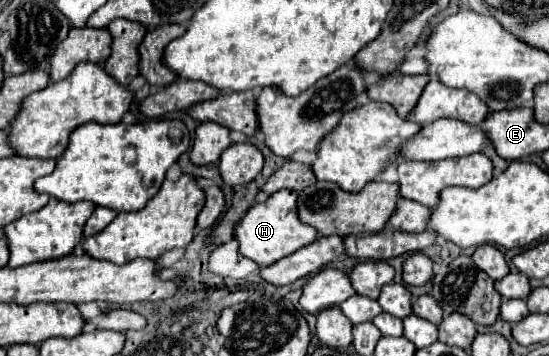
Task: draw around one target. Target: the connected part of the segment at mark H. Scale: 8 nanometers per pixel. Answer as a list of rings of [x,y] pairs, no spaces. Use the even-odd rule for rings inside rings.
[[[278,190],[266,202],[254,204],[242,216],[242,222],[238,222],[238,226],[234,228],[234,238],[238,240],[238,250],[242,256],[254,260],[258,266],[270,266],[280,258],[286,258],[296,250],[312,244],[318,238],[318,232],[298,220],[296,192]]]

